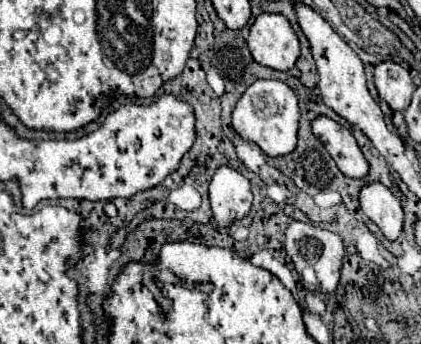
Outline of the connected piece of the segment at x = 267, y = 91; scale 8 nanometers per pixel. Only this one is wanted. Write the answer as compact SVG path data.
M256 80L252 82L232 112L234 130L248 142L260 146L260 150L272 158L294 152L298 142L300 106L294 90L282 80Z

